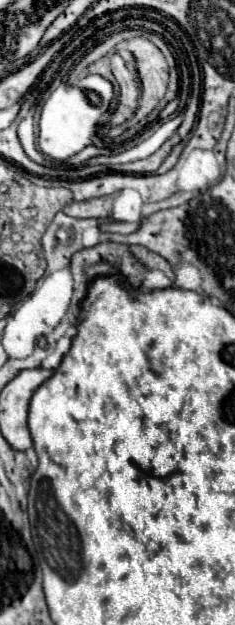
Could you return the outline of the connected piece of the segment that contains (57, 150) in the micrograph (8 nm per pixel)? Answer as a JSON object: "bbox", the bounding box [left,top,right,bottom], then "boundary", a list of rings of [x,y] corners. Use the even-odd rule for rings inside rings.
{"bbox":[39,75,113,161],"boundary":[[[87,75],[77,85],[59,85],[45,101],[39,119],[39,147],[45,155],[57,161],[65,161],[79,153],[83,147],[93,145],[99,117],[109,109],[113,97],[113,85],[101,75]]]}

